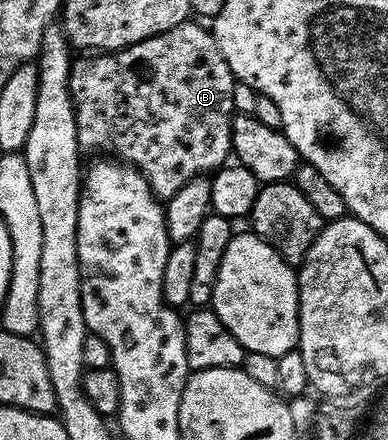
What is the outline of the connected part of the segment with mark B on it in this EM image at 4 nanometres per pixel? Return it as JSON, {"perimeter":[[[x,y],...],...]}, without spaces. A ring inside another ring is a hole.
{"perimeter":[[[188,21],[186,23],[182,23],[181,25],[177,25],[173,29],[169,29],[165,33],[149,37],[145,41],[137,41],[133,45],[129,45],[128,47],[122,47],[120,51],[108,51],[106,53],[99,53],[91,58],[79,57],[76,58],[71,64],[71,80],[69,80],[69,82],[67,83],[67,87],[71,90],[71,103],[75,106],[75,124],[77,125],[77,137],[79,138],[80,148],[82,148],[84,152],[99,151],[95,153],[102,153],[104,156],[114,157],[124,163],[131,164],[132,167],[137,168],[137,170],[139,170],[139,172],[141,172],[143,176],[147,178],[147,183],[149,184],[149,186],[151,186],[151,192],[153,192],[153,194],[155,194],[155,198],[160,201],[166,201],[168,199],[171,199],[177,193],[177,189],[181,189],[181,185],[185,185],[186,183],[188,183],[188,181],[190,181],[190,179],[198,179],[200,177],[206,176],[208,173],[214,172],[216,169],[224,166],[224,164],[228,162],[229,156],[232,154],[231,121],[233,116],[236,114],[235,106],[233,105],[233,89],[235,88],[237,80],[235,74],[229,69],[229,65],[225,61],[225,57],[223,56],[223,54],[221,53],[221,49],[217,45],[214,34],[212,34],[212,32],[208,30],[208,28],[206,31],[206,29],[202,27],[202,25],[204,26],[202,22],[199,23],[194,23],[194,21]]]}

